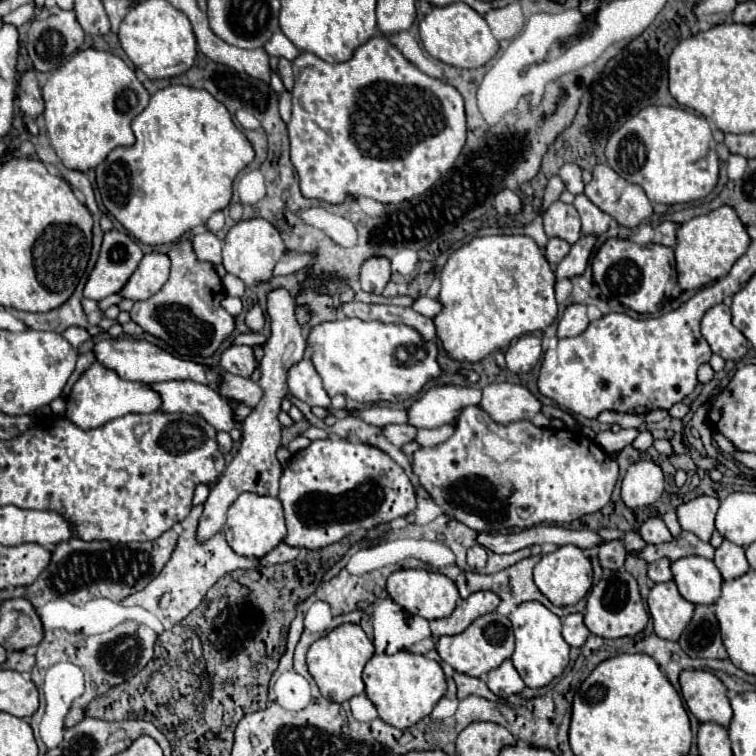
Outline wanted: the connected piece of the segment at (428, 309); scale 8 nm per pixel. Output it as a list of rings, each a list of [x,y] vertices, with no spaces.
[[[424,295],[424,297],[418,297],[414,301],[414,309],[424,315],[424,317],[430,317],[434,319],[440,311],[442,311],[442,303],[436,299],[436,297],[430,297],[430,295]]]

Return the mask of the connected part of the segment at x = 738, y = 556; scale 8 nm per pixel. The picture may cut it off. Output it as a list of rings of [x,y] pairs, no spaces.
[[[726,539],[716,549],[714,563],[716,563],[716,567],[720,569],[720,573],[726,581],[736,579],[750,569],[748,561],[746,561],[746,555],[744,555],[744,549],[740,545],[734,545],[734,543],[726,541]]]

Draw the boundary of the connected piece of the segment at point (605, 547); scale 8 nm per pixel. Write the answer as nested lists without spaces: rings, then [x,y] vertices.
[[[612,539],[612,541],[604,541],[598,549],[598,559],[600,565],[604,569],[612,569],[618,571],[624,567],[624,559],[626,559],[626,551],[624,551],[624,541],[622,539]]]

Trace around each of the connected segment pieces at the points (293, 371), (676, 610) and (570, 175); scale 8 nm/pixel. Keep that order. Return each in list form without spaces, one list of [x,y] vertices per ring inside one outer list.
[[[302,359],[302,361],[294,363],[288,369],[286,381],[288,381],[290,393],[294,397],[298,397],[300,401],[304,401],[308,405],[318,405],[318,407],[328,407],[330,405],[330,397],[324,391],[322,383],[320,383],[320,375],[312,367],[312,361]]]
[[[674,581],[656,583],[650,589],[648,609],[654,621],[654,633],[668,641],[678,641],[694,613],[694,605],[680,597]]]
[[[566,163],[566,165],[560,169],[560,173],[558,173],[558,175],[562,177],[562,181],[564,181],[564,185],[566,185],[566,189],[568,189],[570,193],[578,195],[578,193],[582,193],[582,191],[584,191],[584,183],[582,183],[582,169],[580,169],[578,165],[574,165],[574,163]]]

